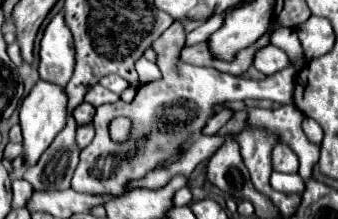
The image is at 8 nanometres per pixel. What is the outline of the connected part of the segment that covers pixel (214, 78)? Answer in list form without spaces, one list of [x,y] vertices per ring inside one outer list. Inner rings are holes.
[[[175,20],[155,42],[153,42],[153,50],[157,52],[157,66],[161,70],[161,80],[155,82],[147,82],[137,90],[137,96],[133,98],[133,102],[115,102],[115,104],[103,104],[97,108],[97,114],[93,118],[93,126],[95,126],[95,138],[93,142],[81,150],[79,154],[79,164],[77,170],[73,174],[71,180],[71,188],[73,190],[81,190],[81,194],[107,194],[107,196],[119,196],[123,194],[127,182],[131,180],[139,180],[145,178],[145,174],[149,174],[151,170],[159,168],[165,160],[171,158],[177,160],[175,154],[179,154],[183,148],[187,148],[195,134],[199,134],[205,124],[211,120],[211,116],[217,112],[217,108],[227,101],[244,101],[246,99],[267,99],[277,102],[277,104],[291,104],[293,102],[293,88],[295,88],[295,74],[299,74],[301,66],[295,60],[289,60],[289,66],[277,74],[271,74],[259,82],[255,80],[247,80],[243,76],[233,76],[233,74],[223,74],[215,68],[199,68],[199,66],[191,66],[191,64],[183,64],[177,60],[181,48],[185,46],[185,28],[179,20]],[[125,116],[131,120],[131,136],[125,142],[127,146],[119,146],[117,142],[123,142],[127,138],[127,128],[129,128],[129,120],[119,118]]]

